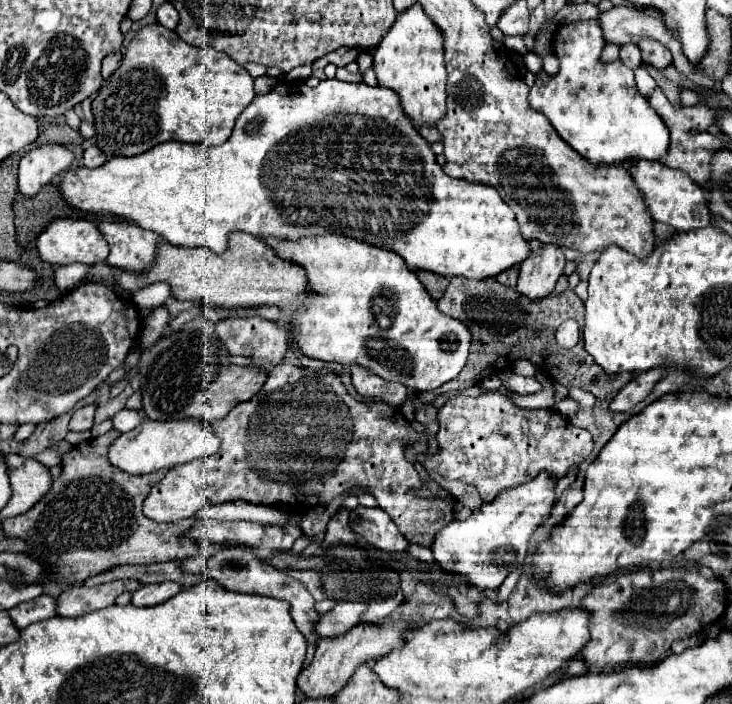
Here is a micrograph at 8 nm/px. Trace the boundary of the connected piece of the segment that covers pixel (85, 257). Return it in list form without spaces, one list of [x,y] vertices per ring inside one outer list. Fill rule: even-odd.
[[[58,218],[52,220],[42,234],[38,236],[38,256],[40,260],[54,264],[54,266],[66,266],[66,264],[74,264],[74,262],[82,262],[82,264],[98,264],[104,262],[108,256],[110,248],[106,244],[106,240],[102,238],[102,234],[98,232],[98,226],[86,218]]]

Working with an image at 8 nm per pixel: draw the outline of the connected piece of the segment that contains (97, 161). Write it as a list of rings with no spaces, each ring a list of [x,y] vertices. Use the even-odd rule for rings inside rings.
[[[88,146],[86,150],[84,150],[84,156],[82,156],[82,160],[84,160],[84,166],[88,166],[88,168],[96,168],[96,166],[102,166],[104,162],[106,162],[106,154],[98,148],[98,146]]]

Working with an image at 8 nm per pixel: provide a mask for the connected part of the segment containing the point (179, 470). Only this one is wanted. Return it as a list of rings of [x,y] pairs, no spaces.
[[[282,362],[282,366],[274,366],[274,370],[270,370],[266,384],[250,402],[234,406],[226,418],[216,420],[210,426],[222,440],[220,452],[172,468],[164,480],[150,490],[144,502],[144,514],[148,518],[156,522],[176,522],[190,518],[212,504],[236,498],[260,502],[272,494],[278,496],[278,504],[302,506],[302,502],[310,502],[310,486],[322,486],[322,492],[328,492],[326,498],[338,496],[352,486],[364,486],[372,496],[376,496],[378,506],[390,514],[400,532],[412,544],[430,546],[436,532],[450,520],[452,496],[434,480],[422,482],[416,468],[404,458],[404,446],[418,440],[410,422],[406,422],[406,418],[388,404],[362,404],[354,400],[334,374],[310,372],[308,368]]]

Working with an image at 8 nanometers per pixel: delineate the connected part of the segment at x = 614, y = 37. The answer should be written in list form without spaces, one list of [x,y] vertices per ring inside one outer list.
[[[628,4],[628,6],[614,6],[612,10],[600,14],[600,22],[602,22],[602,30],[604,30],[604,38],[606,42],[614,42],[614,44],[626,44],[626,42],[640,42],[642,38],[654,38],[658,42],[662,42],[670,52],[672,52],[672,58],[674,58],[674,66],[686,74],[688,78],[692,78],[692,86],[696,88],[712,88],[714,82],[710,82],[708,78],[704,78],[702,74],[696,74],[694,72],[694,66],[690,62],[686,62],[684,54],[682,54],[682,42],[678,42],[678,34],[674,34],[674,30],[666,30],[666,22],[662,22],[662,14],[658,16],[656,14],[658,10],[646,10],[646,8],[638,8],[634,4]]]

